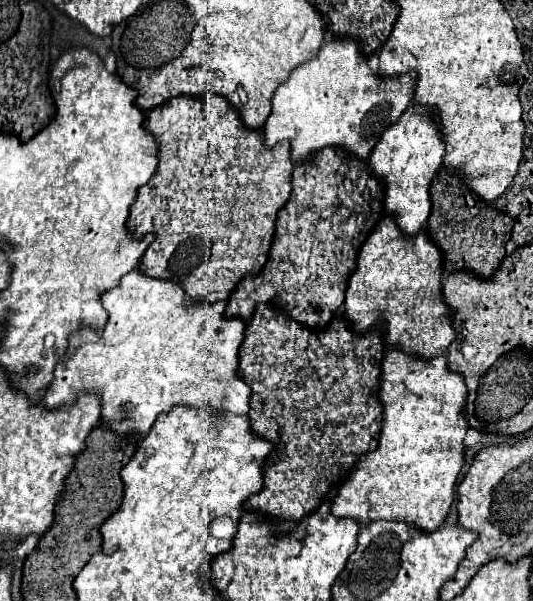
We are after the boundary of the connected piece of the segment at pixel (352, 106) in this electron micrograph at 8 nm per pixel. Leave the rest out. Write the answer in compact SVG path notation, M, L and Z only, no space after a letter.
M350 37L324 41L318 55L298 65L272 97L272 113L264 125L266 147L290 139L292 161L314 159L322 147L344 147L348 153L366 161L378 137L398 121L400 113L414 99L414 73L402 77L378 77L358 43Z

